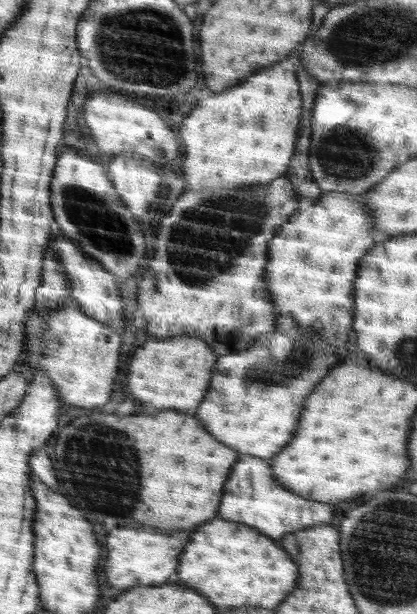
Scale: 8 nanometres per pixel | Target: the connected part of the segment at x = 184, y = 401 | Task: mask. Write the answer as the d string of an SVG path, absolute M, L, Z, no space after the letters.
M190 335L172 339L150 340L136 350L128 368L126 392L138 402L154 406L154 414L160 410L190 410L197 408L210 390L218 354L206 340Z

